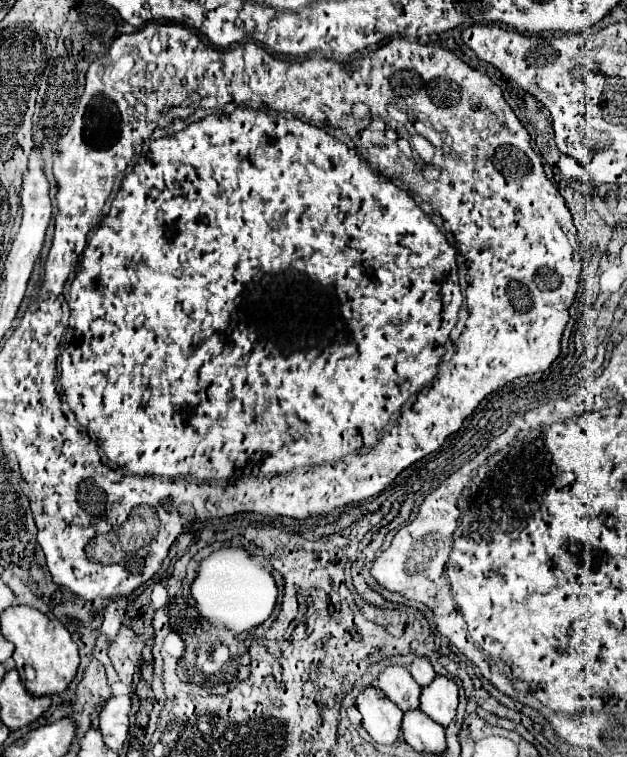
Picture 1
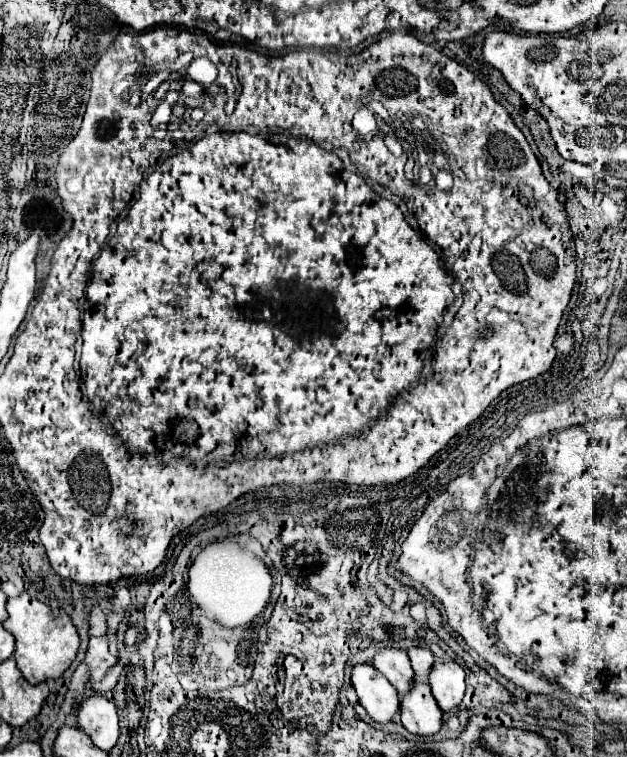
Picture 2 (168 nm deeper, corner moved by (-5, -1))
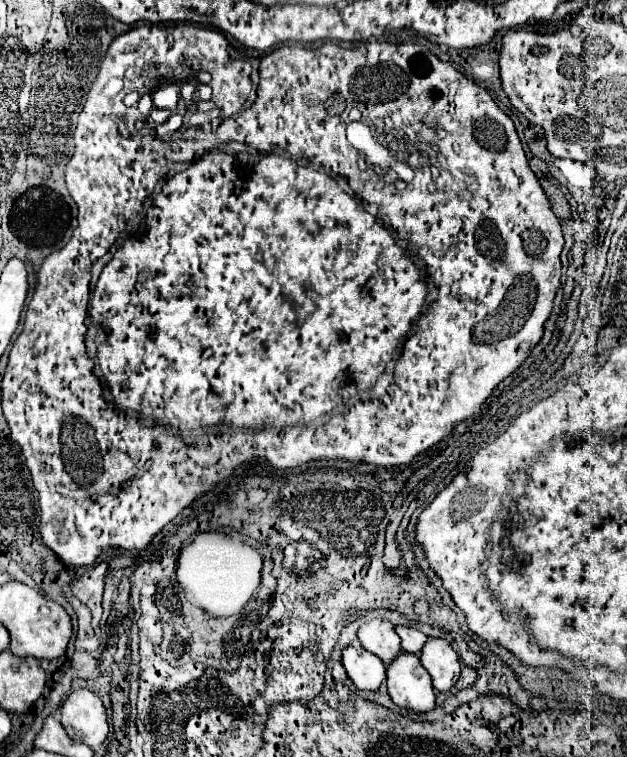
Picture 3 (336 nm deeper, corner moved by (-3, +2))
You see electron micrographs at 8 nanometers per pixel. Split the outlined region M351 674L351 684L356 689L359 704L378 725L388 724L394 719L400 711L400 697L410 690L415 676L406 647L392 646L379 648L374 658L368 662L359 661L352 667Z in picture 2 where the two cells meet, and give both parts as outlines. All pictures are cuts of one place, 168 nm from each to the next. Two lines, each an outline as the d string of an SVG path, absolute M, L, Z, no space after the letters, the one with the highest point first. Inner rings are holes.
M406 647L379 648L370 662L379 673L382 673L392 683L400 696L410 690L415 673L412 670Z
M359 661L352 667L351 674L351 684L356 689L359 704L370 718L378 725L392 721L400 711L401 697L392 683L370 661Z

